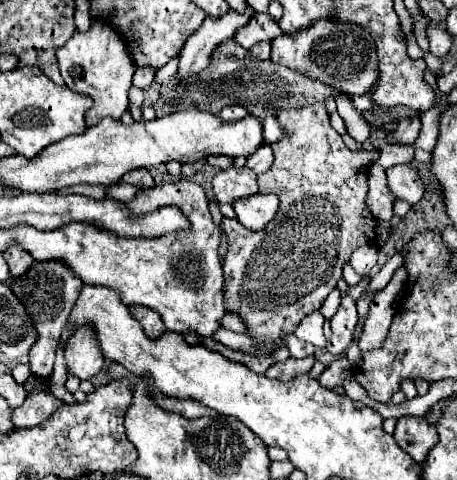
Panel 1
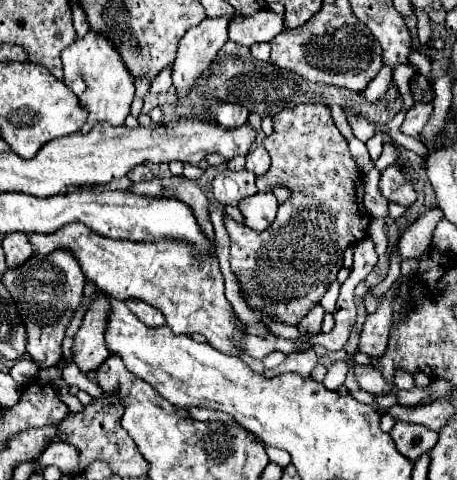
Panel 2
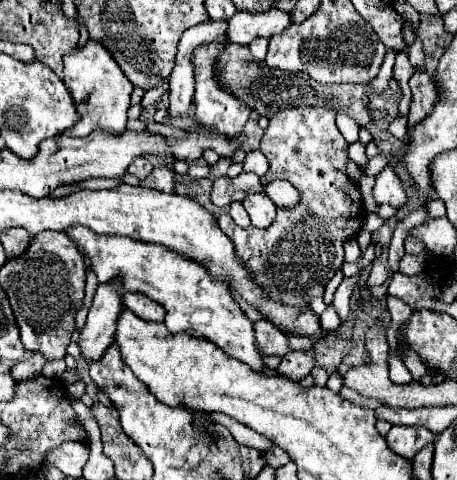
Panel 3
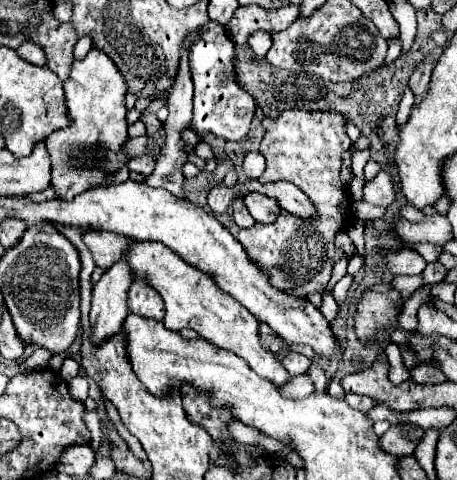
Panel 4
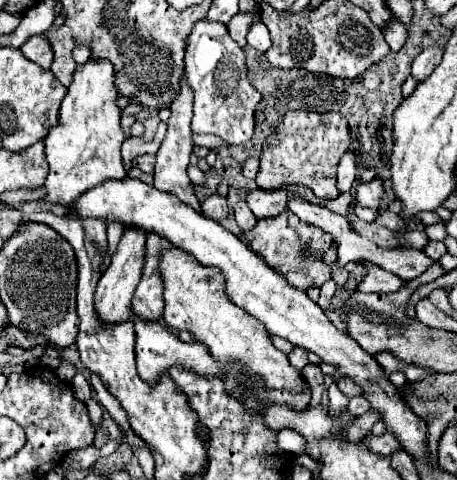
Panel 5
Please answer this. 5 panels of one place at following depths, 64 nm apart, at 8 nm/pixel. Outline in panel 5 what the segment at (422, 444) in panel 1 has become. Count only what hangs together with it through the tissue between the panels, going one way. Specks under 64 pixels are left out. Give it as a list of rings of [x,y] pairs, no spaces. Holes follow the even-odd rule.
[[[386,432],[386,434],[382,434],[382,436],[368,434],[362,444],[364,444],[366,448],[370,448],[370,452],[376,452],[376,454],[380,454],[380,456],[390,456],[392,452],[402,450],[402,446],[398,444],[398,440],[396,440],[390,432]]]

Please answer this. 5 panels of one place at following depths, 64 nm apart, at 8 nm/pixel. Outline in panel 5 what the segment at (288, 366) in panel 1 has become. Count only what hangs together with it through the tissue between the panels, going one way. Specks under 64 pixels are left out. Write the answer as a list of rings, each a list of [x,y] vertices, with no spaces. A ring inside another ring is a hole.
[[[292,348],[292,352],[288,354],[288,358],[290,358],[290,362],[292,362],[292,366],[294,368],[298,368],[298,370],[302,370],[306,364],[308,364],[308,352],[304,350],[304,348]]]

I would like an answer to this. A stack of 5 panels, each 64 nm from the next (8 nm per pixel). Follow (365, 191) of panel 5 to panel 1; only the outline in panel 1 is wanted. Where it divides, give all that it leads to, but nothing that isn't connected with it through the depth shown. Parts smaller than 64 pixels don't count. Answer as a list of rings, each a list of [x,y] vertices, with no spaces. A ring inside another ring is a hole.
[[[398,164],[386,170],[388,188],[396,200],[416,204],[422,198],[422,182],[418,172],[410,164]]]

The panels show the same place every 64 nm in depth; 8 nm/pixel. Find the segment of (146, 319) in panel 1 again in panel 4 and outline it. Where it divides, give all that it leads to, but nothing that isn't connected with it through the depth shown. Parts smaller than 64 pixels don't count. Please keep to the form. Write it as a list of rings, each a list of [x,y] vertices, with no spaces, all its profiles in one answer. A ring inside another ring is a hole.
[[[134,280],[128,292],[128,308],[142,318],[164,318],[164,302],[160,300],[160,294],[148,284],[148,280]]]

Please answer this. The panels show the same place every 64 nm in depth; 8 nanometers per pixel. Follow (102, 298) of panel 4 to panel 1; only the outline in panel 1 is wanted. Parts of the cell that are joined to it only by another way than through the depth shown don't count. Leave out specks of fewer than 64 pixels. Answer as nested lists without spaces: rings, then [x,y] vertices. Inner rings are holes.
[[[86,324],[68,338],[66,362],[68,362],[68,372],[80,380],[90,380],[102,370],[106,358],[100,352],[96,332],[92,326]]]

